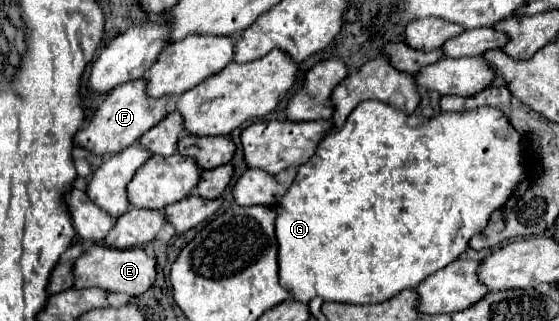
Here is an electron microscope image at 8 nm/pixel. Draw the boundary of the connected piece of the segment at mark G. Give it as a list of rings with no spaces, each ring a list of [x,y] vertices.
[[[379,100],[361,102],[347,118],[345,126],[333,134],[327,134],[313,158],[297,170],[295,182],[279,202],[277,212],[277,240],[279,240],[279,280],[281,286],[287,288],[295,300],[309,302],[315,296],[321,296],[331,302],[349,302],[349,304],[379,304],[405,288],[415,288],[429,274],[441,270],[443,266],[455,262],[465,250],[469,240],[483,232],[489,224],[489,218],[495,210],[503,208],[513,190],[521,180],[525,180],[525,136],[519,134],[505,118],[501,110],[493,106],[483,106],[479,110],[465,112],[439,112],[439,116],[425,118],[421,114],[407,114],[395,110]]]

